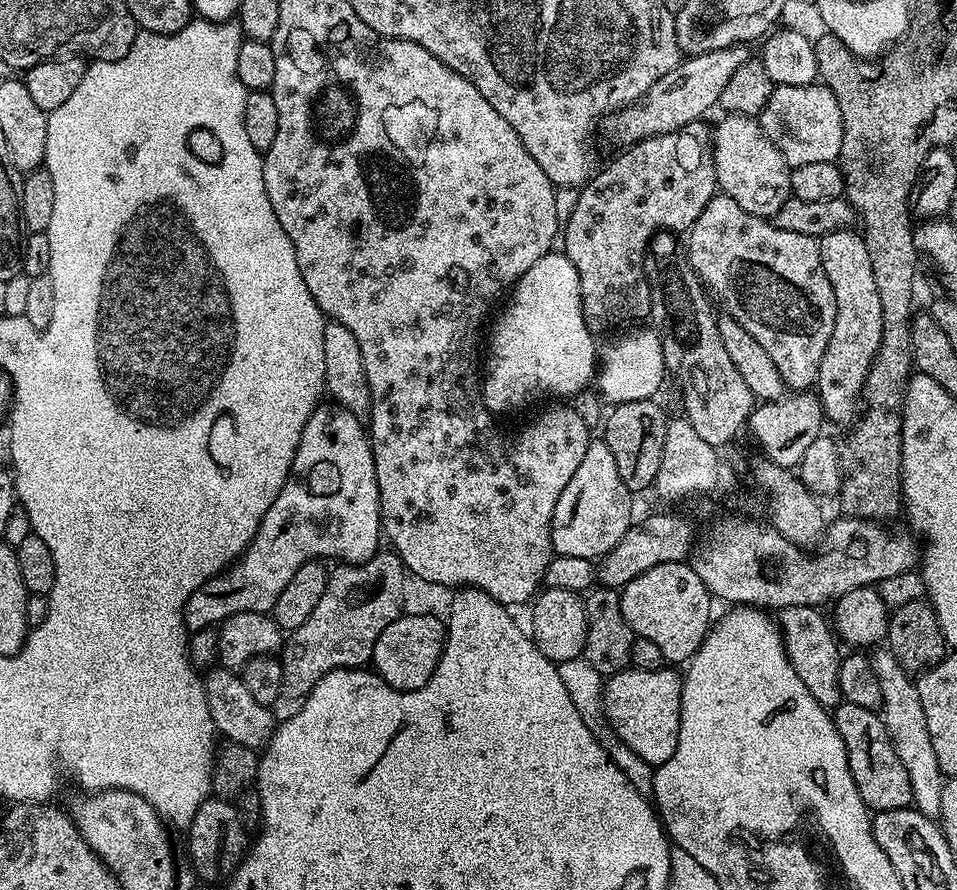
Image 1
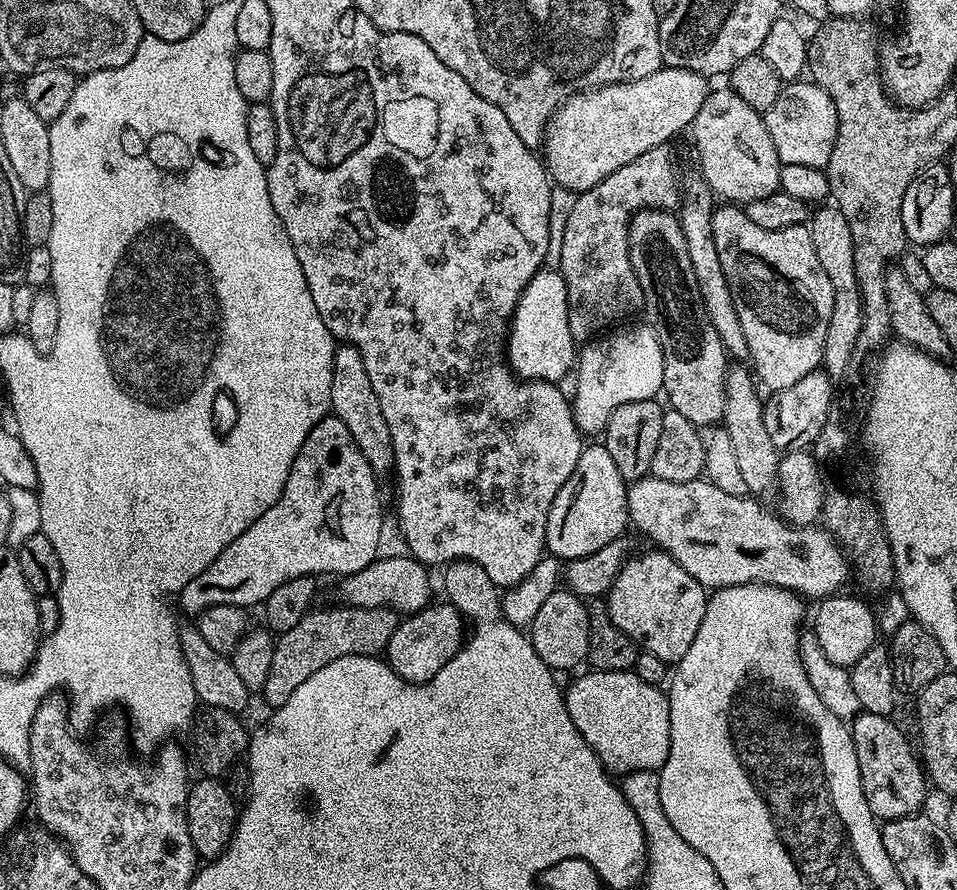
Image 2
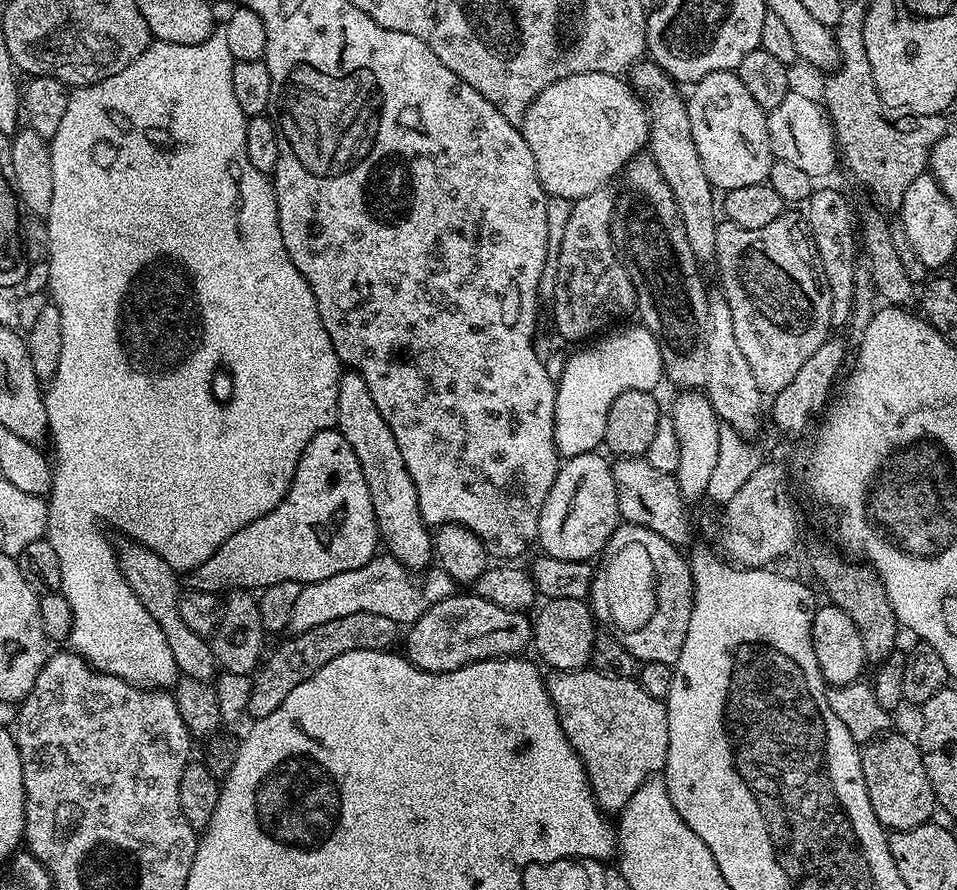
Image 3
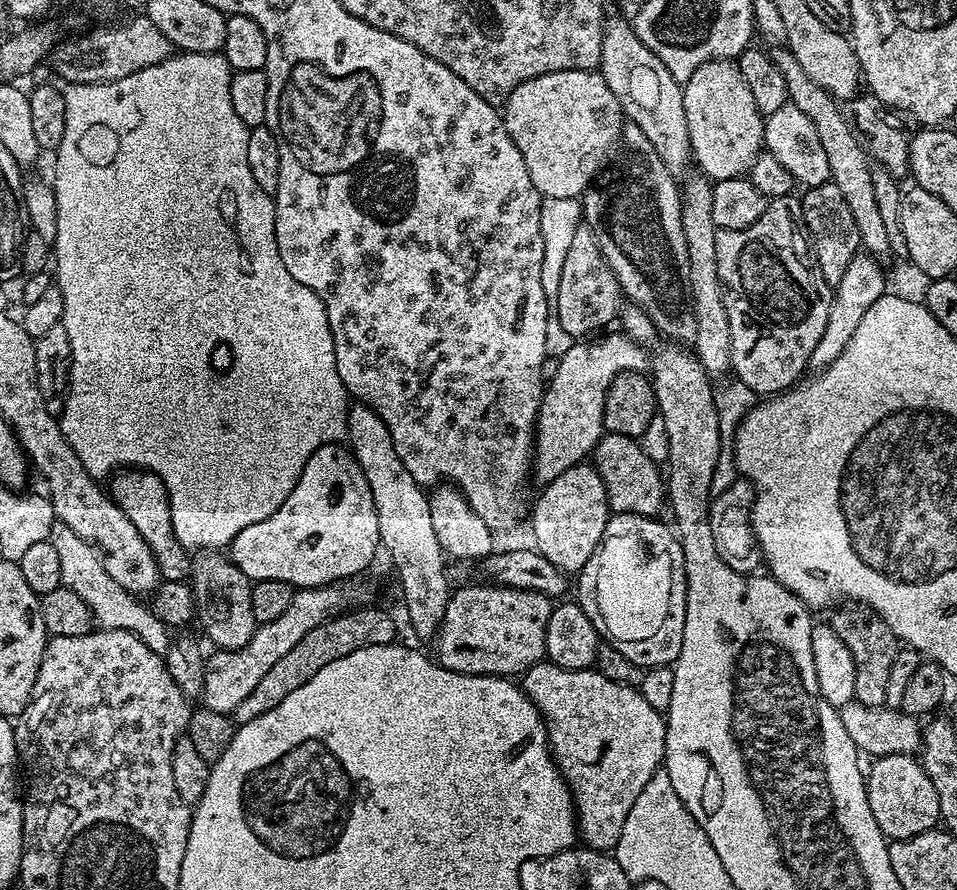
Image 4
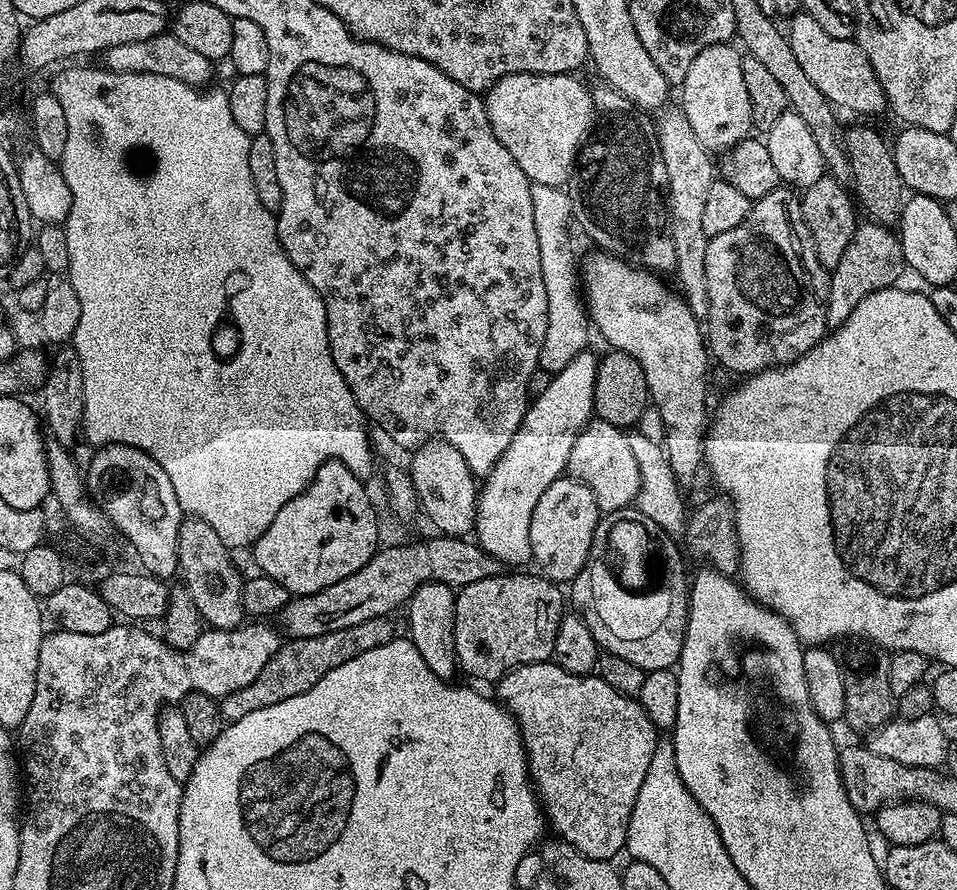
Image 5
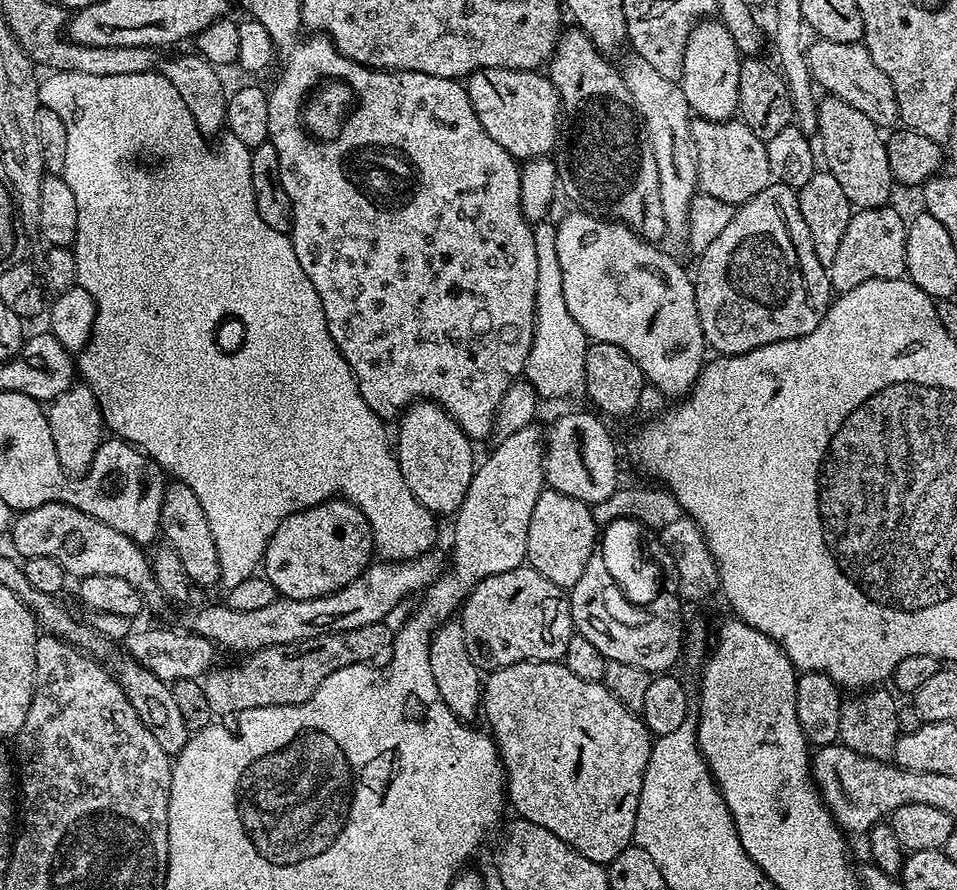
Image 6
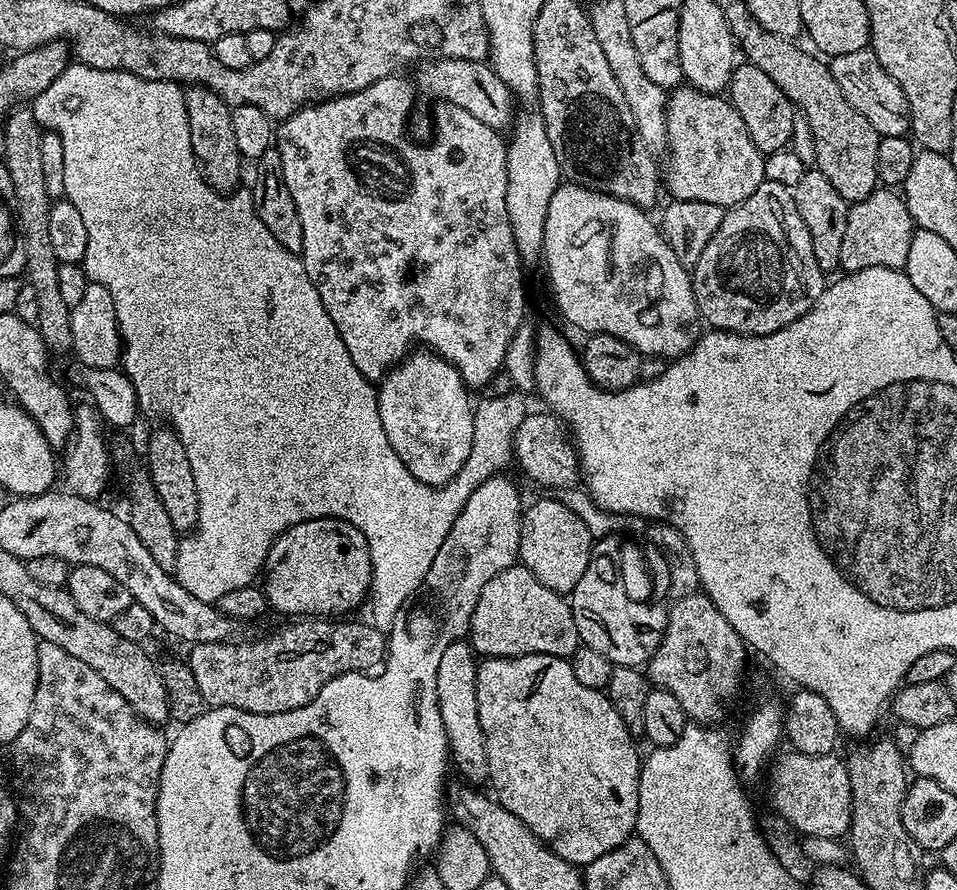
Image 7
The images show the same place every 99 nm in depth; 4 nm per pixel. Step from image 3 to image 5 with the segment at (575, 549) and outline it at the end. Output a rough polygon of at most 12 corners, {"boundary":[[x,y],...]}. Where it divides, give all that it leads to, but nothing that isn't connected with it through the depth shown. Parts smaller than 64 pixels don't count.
{"boundary":[[582,482],[547,487],[530,550],[553,582],[593,555],[601,515]]}

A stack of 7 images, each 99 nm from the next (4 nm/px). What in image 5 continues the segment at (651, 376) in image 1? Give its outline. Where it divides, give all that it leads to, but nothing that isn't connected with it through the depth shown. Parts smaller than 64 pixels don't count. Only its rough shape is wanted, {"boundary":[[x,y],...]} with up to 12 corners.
{"boundary":[[597,353],[529,403],[479,489],[474,534],[532,560],[530,519],[593,419]]}

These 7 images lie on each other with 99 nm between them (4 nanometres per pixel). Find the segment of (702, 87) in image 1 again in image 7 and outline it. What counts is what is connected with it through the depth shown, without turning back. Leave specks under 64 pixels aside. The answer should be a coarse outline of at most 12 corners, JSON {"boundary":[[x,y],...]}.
{"boundary":[[421,63],[415,87],[497,130],[517,101],[491,63]]}

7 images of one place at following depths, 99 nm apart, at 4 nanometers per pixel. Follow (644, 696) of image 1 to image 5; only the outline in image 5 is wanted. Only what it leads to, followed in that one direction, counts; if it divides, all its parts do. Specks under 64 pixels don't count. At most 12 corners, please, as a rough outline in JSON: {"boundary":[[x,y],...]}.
{"boundary":[[595,674],[495,685],[551,831],[615,861],[658,730]]}

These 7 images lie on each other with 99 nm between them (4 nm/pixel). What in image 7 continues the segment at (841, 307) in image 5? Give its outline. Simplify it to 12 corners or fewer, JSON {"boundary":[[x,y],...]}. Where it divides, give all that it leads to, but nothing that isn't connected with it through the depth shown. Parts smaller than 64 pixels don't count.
{"boundary":[[880,186],[848,209],[840,268],[903,269],[914,225]]}

